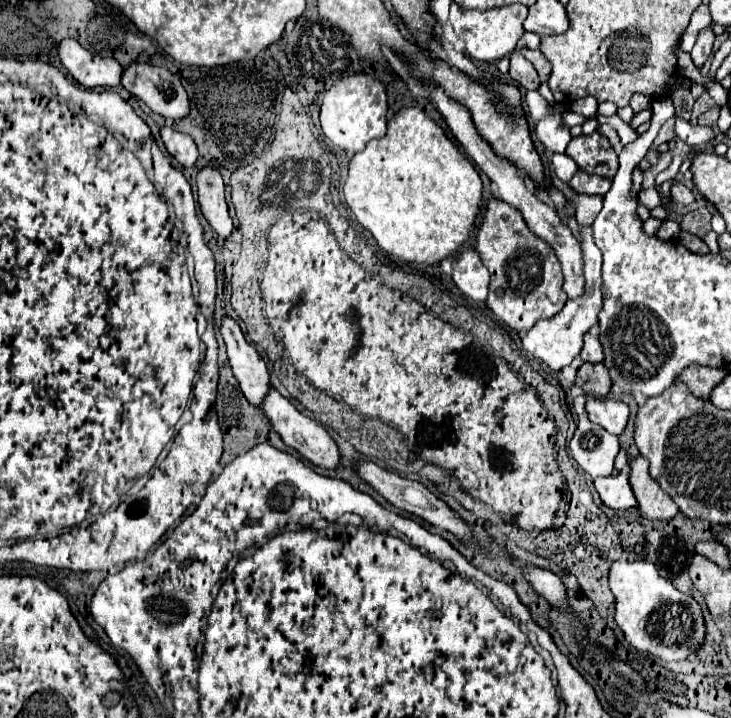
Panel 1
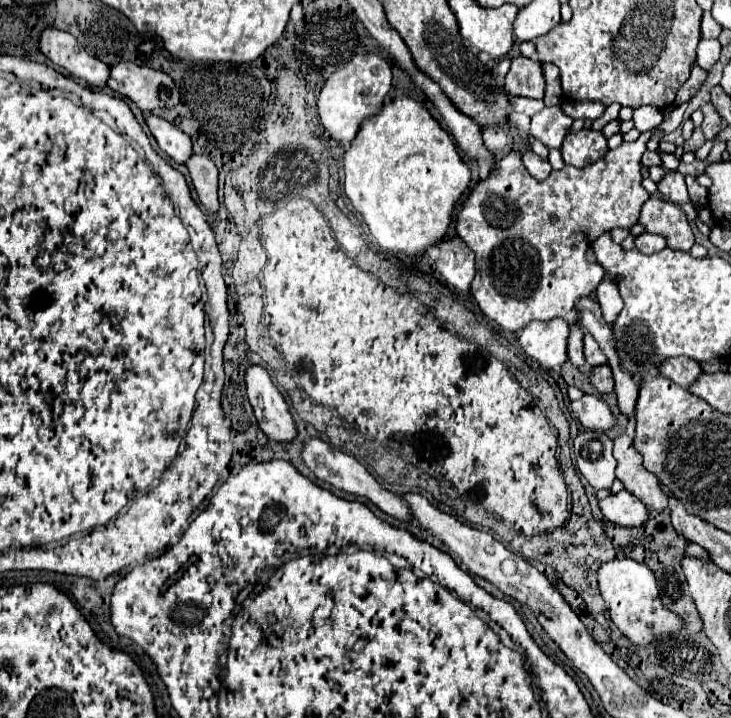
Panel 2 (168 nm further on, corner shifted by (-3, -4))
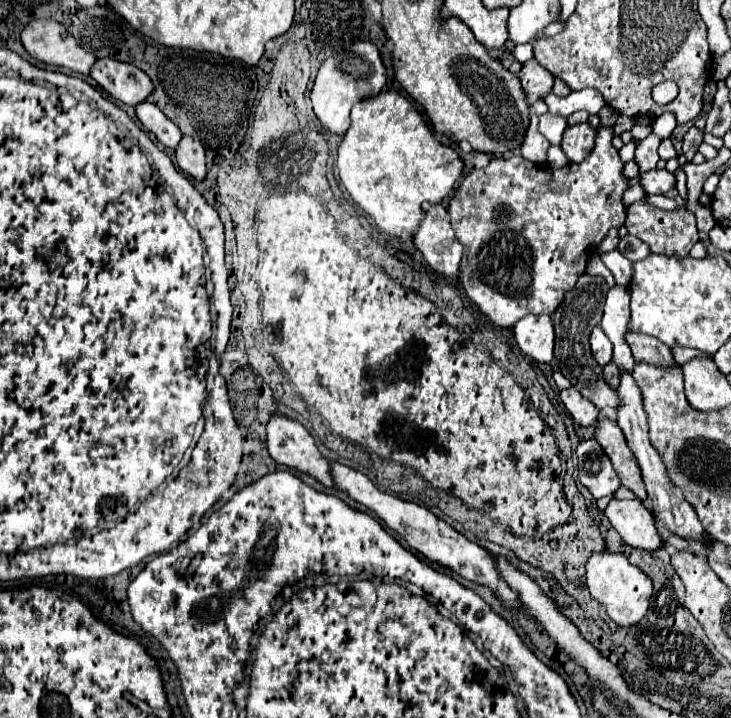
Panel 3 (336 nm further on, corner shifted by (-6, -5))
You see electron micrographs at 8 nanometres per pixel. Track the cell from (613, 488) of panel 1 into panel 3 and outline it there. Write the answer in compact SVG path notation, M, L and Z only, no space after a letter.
M612 499L604 513L626 545L642 549L646 553L654 553L662 547L662 539L656 531L654 517L640 499Z

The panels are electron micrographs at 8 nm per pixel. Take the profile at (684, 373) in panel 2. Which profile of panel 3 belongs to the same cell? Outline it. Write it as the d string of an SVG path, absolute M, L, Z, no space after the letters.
M626 331L626 343L630 345L636 361L654 363L660 367L670 367L674 363L670 347L662 345L662 341L658 341L656 337L646 337L642 333Z

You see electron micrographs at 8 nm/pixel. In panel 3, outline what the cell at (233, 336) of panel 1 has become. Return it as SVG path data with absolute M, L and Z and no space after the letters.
M274 415L266 431L268 431L268 451L276 463L308 473L324 487L334 487L330 461L324 459L312 435L298 421Z

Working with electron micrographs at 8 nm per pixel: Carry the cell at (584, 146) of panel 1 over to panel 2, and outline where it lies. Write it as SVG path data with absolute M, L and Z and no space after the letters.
M583 128L581 132L569 132L561 146L565 164L573 164L575 168L593 164L595 160L601 160L607 152L607 138L603 136L603 132L591 128Z

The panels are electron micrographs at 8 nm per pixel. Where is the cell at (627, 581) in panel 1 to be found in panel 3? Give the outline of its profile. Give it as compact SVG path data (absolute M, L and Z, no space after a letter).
M594 553L586 561L586 587L590 595L606 607L610 619L620 627L638 623L648 609L648 595L652 595L652 581L620 553Z

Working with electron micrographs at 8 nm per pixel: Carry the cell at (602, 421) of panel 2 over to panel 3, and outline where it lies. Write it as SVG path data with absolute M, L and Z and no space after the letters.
M574 387L570 389L560 389L558 397L562 401L562 405L566 407L566 411L570 413L570 417L578 423L578 425L594 425L598 419L598 409L594 405L590 405L588 399L580 397L578 391Z

